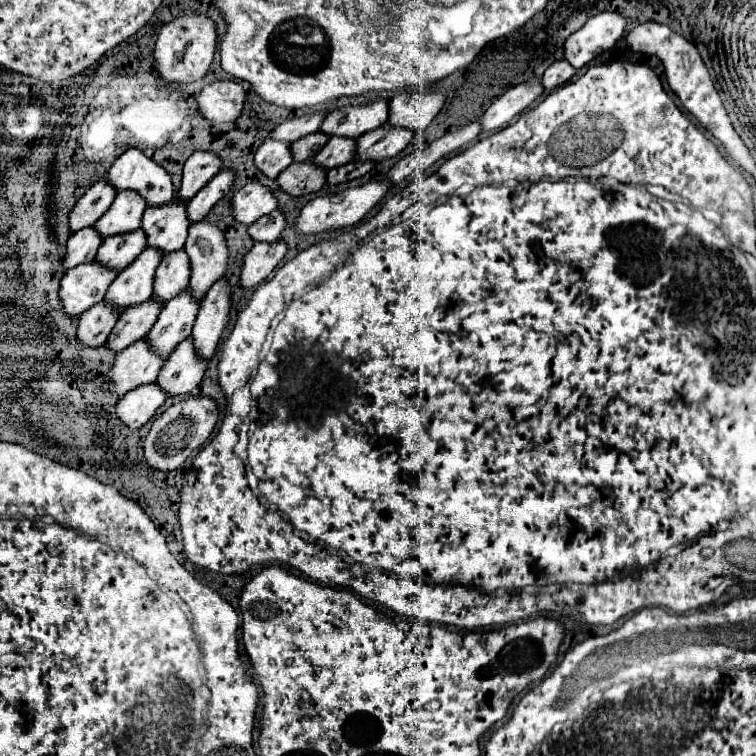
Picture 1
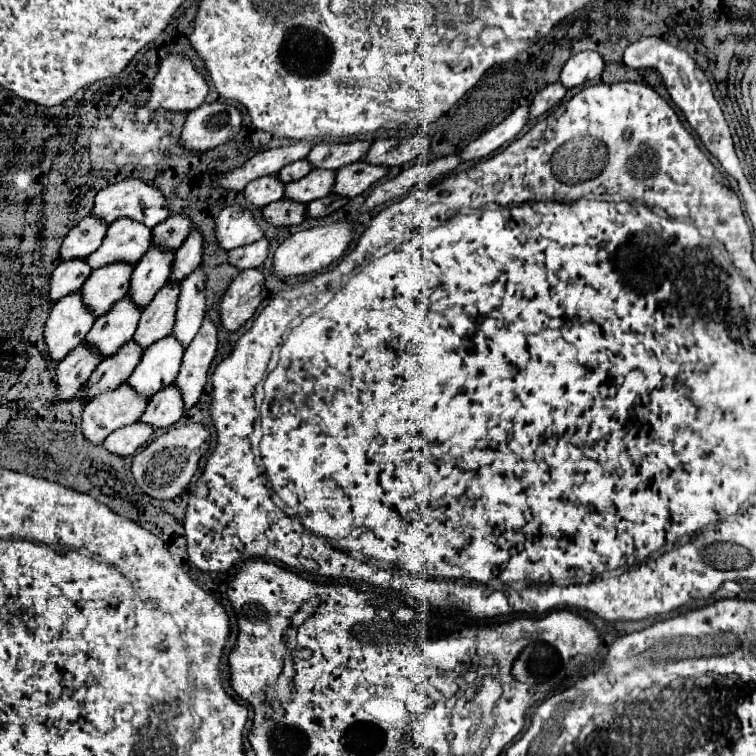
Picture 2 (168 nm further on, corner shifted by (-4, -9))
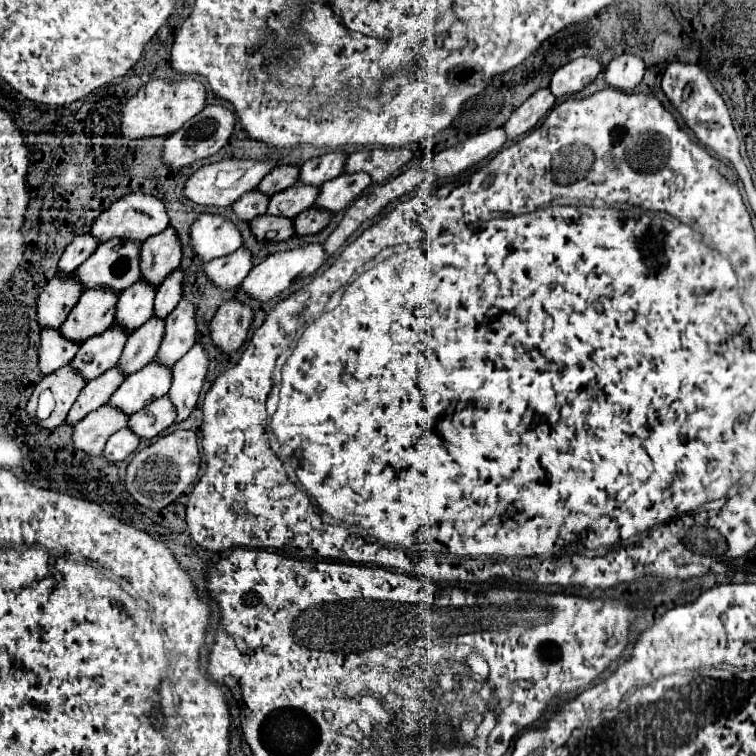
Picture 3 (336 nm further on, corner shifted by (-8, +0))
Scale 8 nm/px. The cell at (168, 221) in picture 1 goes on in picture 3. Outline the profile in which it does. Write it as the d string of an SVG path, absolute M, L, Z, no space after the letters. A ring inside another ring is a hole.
M142 279L128 287L128 291L122 291L116 305L116 323L130 333L138 329L152 317L152 295L156 295L156 289Z

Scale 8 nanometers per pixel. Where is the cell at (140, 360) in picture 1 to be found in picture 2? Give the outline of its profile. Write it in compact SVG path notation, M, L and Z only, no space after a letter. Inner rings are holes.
M128 384L120 386L116 392L108 392L108 396L100 396L100 400L92 400L92 404L84 406L82 414L84 438L90 444L100 446L110 432L134 424L142 416L146 402L148 400L140 400Z

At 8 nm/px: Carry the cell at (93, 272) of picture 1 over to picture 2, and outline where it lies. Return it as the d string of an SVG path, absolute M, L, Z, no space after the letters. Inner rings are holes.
M80 292L58 300L44 326L44 342L50 360L64 360L78 344L84 342L84 336L90 332L92 324L92 316L80 308Z

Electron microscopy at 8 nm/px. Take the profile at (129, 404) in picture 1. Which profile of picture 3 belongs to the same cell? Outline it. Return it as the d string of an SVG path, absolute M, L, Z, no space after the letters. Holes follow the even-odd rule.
M124 427L124 429L116 431L114 435L110 435L110 439L106 443L106 449L104 449L104 455L106 455L108 461L120 463L130 453L134 453L138 445L140 445L140 437L130 427Z

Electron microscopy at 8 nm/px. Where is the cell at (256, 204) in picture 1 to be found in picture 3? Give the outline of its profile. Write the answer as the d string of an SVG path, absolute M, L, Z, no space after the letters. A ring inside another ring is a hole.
M204 213L190 229L190 243L202 261L228 255L242 245L242 233L238 227L222 215Z

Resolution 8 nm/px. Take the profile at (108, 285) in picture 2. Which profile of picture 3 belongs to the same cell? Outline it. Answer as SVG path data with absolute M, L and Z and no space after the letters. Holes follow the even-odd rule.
M96 287L84 291L68 319L62 323L62 335L72 341L86 341L88 337L106 331L114 323L116 299L118 295L112 295L112 291L96 291Z

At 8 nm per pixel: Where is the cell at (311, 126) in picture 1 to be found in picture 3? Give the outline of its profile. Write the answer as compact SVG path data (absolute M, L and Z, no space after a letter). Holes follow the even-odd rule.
M240 159L240 161L216 161L210 165L202 165L186 183L184 187L184 195L200 205L214 205L214 207L226 207L232 205L242 193L252 191L258 187L260 179L264 179L264 175L268 175L278 161L274 159Z

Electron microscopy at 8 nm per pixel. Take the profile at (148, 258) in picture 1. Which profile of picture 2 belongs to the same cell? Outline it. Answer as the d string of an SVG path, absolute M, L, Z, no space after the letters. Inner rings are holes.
M126 296L126 300L120 300L120 304L116 304L116 308L108 312L108 316L104 316L104 320L94 322L84 342L90 348L98 350L102 358L110 358L126 342L132 340L138 320L140 320L140 310Z

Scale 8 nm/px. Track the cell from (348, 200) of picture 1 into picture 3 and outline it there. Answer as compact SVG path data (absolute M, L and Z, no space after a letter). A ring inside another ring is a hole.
M306 243L306 245L296 247L296 249L276 251L276 253L268 255L260 265L252 267L252 271L248 273L248 277L242 283L242 289L248 295L252 295L252 297L256 297L260 301L266 301L270 297L276 297L280 291L288 289L288 285L292 283L292 279L302 279L302 277L308 277L314 271L318 271L320 265L326 259L328 259L328 253L324 251L324 245L322 243Z

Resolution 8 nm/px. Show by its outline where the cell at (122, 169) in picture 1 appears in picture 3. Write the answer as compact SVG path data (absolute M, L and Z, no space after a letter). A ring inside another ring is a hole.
M130 191L124 197L110 203L108 209L104 209L92 223L92 235L98 239L98 243L104 243L112 237L122 239L134 239L134 241L146 241L148 237L164 231L168 227L170 219L166 215L166 207L160 205L160 199L154 195L146 195L142 191Z

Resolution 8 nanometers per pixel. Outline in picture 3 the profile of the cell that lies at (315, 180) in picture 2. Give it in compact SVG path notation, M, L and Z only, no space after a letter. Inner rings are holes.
M296 183L288 191L280 191L280 195L272 195L268 211L270 215L284 215L294 219L298 213L306 211L318 199L318 187L304 187L304 183Z

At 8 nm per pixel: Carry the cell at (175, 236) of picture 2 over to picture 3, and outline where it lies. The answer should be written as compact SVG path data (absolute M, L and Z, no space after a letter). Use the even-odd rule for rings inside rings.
M174 227L164 229L160 235L152 235L152 239L142 243L142 279L150 281L158 287L168 273L172 273L182 259L182 245Z

